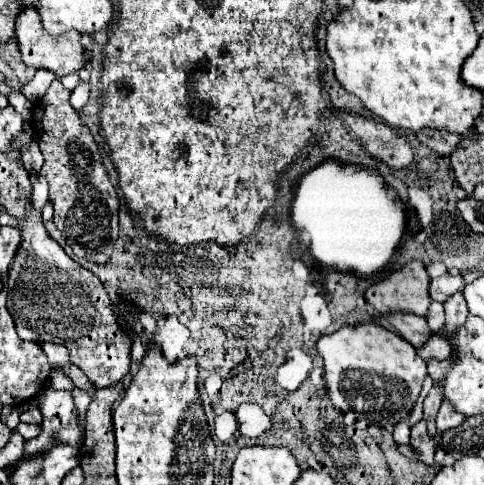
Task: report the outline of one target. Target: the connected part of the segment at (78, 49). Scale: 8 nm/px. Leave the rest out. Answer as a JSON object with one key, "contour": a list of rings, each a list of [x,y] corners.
{"contour":[[[25,6],[25,8],[21,8],[21,12],[19,12],[17,20],[15,20],[15,40],[17,40],[17,44],[19,44],[21,60],[23,60],[27,66],[51,70],[55,76],[65,76],[65,74],[79,72],[79,68],[83,68],[83,66],[89,64],[89,60],[83,56],[85,50],[83,50],[83,46],[81,46],[81,42],[79,42],[79,32],[69,30],[69,32],[63,34],[63,36],[51,36],[51,34],[47,34],[47,32],[41,28],[41,22],[39,22],[39,16],[37,16],[35,6]]]}

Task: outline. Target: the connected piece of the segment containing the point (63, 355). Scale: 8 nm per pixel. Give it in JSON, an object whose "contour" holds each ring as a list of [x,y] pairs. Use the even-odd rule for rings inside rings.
{"contour":[[[41,344],[41,348],[47,352],[49,364],[51,364],[53,368],[57,368],[57,364],[69,362],[69,352],[67,352],[65,346],[59,346],[59,344]]]}

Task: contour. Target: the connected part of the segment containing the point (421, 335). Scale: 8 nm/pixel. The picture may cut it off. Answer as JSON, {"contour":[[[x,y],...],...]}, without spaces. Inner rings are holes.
{"contour":[[[389,312],[389,314],[385,314],[385,318],[399,332],[399,336],[403,340],[407,340],[409,344],[413,344],[415,348],[423,346],[423,342],[431,336],[431,332],[427,328],[427,320],[421,316],[413,316],[413,314],[405,314],[405,312]]]}

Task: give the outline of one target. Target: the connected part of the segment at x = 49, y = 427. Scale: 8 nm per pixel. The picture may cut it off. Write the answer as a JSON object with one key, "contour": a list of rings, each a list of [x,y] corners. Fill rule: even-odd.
{"contour":[[[47,388],[45,392],[39,394],[39,410],[43,414],[43,430],[37,438],[25,440],[25,446],[23,446],[25,454],[45,452],[57,442],[69,444],[69,446],[83,444],[79,414],[69,392]]]}

